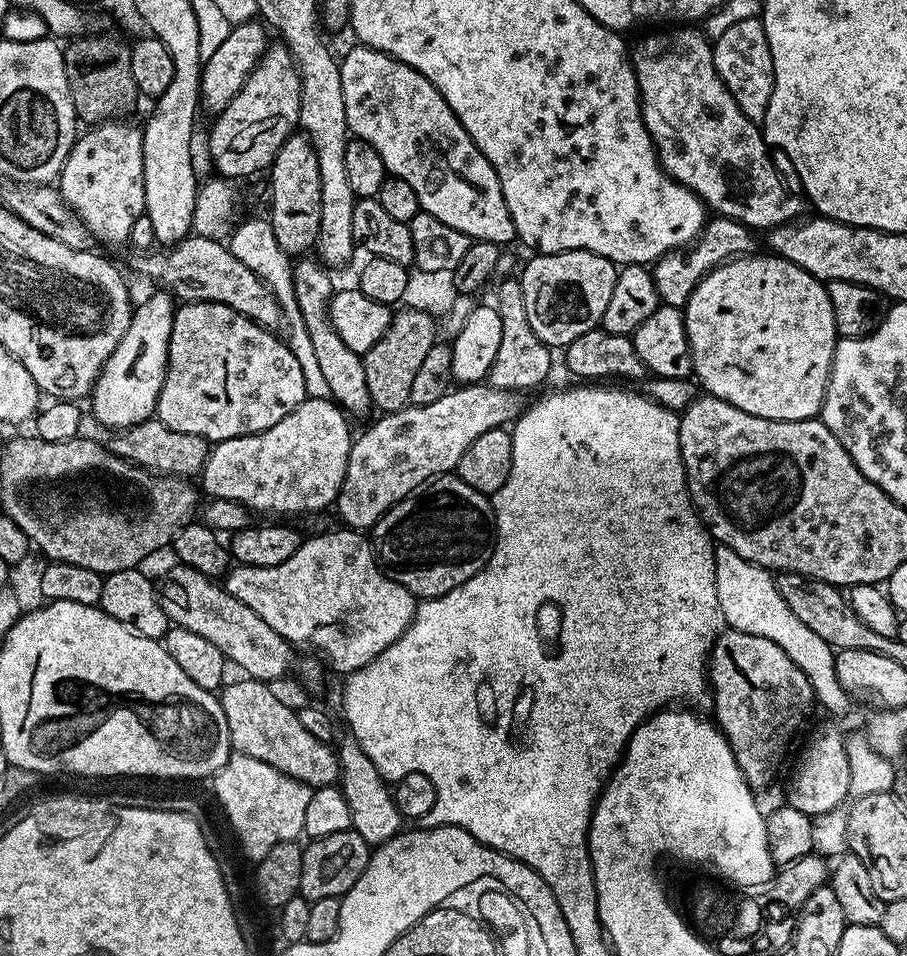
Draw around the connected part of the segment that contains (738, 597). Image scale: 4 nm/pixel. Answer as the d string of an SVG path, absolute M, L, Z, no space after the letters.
M723 546L717 547L714 574L718 582L718 602L722 605L725 625L733 632L758 634L758 638L770 638L806 674L812 687L812 694L817 705L820 704L832 716L844 716L852 708L853 697L845 692L842 682L838 682L836 652L829 644L822 642L810 626L805 626L798 614L786 606L786 598L776 585L776 576L771 571L746 558L734 554L734 550Z

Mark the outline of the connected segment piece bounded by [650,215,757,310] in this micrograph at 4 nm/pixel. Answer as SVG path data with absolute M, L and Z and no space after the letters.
M713 215L705 223L704 231L696 237L691 246L667 252L651 265L650 271L654 278L654 286L660 295L660 303L683 310L690 294L694 294L694 286L698 286L698 282L702 282L706 274L710 274L716 267L728 260L757 251L756 240L752 236L755 236L753 229L739 224L737 220Z

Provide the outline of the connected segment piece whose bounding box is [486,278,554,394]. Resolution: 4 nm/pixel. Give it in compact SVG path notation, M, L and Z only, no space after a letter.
M519 279L501 280L504 281L496 292L494 307L498 310L498 318L502 318L502 342L498 342L498 354L494 354L494 366L490 366L486 380L496 388L524 394L527 388L536 388L547 378L554 352L534 334L534 326L530 326L530 318L526 318L526 298L522 298Z

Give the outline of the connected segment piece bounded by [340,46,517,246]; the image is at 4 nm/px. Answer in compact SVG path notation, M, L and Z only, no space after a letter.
M355 46L340 60L342 74L342 98L346 102L346 122L348 131L357 140L365 140L378 154L384 163L385 173L402 178L418 194L421 212L434 214L438 222L454 226L474 242L485 240L491 244L507 246L517 239L514 218L506 206L502 186L494 166L480 153L478 146L466 134L462 122L450 110L446 98L425 76L418 74L401 60L386 55L373 48Z

